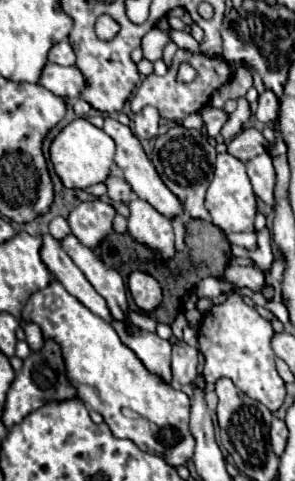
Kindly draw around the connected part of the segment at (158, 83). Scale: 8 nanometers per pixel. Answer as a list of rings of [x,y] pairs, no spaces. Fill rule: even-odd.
[[[178,49],[172,58],[171,67],[168,69],[168,72],[164,77],[158,77],[158,75],[148,75],[144,81],[142,81],[142,85],[140,85],[140,89],[138,89],[138,93],[134,95],[134,99],[130,101],[130,105],[132,105],[132,111],[134,113],[138,113],[142,107],[146,107],[146,105],[154,105],[158,111],[160,111],[160,115],[162,117],[166,117],[166,119],[172,119],[172,121],[182,121],[188,113],[196,113],[196,111],[200,111],[208,101],[210,101],[210,95],[216,91],[216,89],[220,89],[224,83],[228,83],[228,79],[230,79],[230,75],[232,75],[232,69],[230,69],[230,65],[221,58],[209,58],[208,56],[202,53],[186,53],[186,50]],[[182,61],[186,61],[186,63],[190,63],[196,71],[198,71],[198,77],[194,79],[194,81],[190,81],[190,83],[182,83],[182,81],[178,81],[178,65],[182,63]]]

